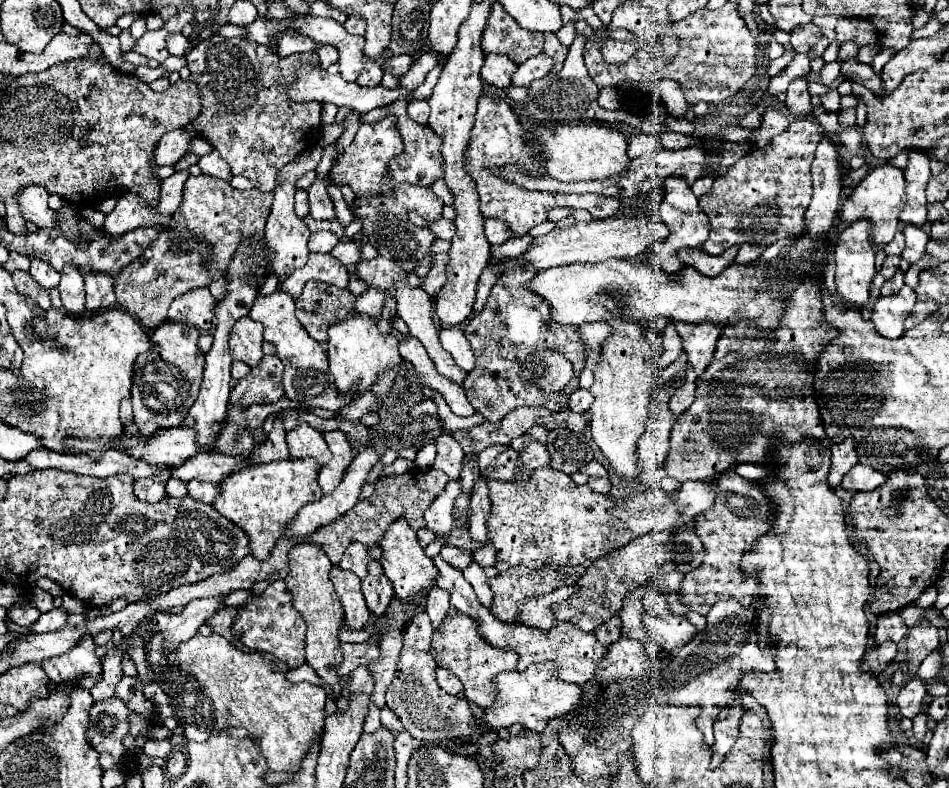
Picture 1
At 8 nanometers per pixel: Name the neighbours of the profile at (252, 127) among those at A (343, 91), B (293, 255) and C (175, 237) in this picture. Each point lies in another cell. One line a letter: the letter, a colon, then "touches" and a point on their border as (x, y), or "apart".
A: touches (304, 101)
B: touches (289, 162)
C: touches (262, 190)

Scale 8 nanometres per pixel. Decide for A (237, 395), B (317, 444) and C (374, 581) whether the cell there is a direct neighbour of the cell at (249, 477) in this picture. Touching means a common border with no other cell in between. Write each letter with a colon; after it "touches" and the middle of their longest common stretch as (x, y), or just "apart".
A: apart
B: touches (306, 457)
C: apart

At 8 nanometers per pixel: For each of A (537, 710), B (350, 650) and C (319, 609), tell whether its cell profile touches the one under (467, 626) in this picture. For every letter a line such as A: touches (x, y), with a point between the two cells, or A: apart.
A: touches (494, 686)
B: apart
C: apart

